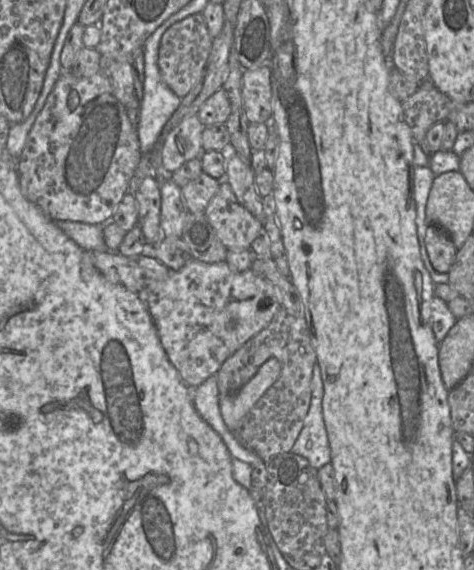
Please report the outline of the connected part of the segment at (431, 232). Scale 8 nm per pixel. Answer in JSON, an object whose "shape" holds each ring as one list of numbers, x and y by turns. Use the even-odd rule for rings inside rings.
{"shape":[[429,224,426,229,425,245,434,269,440,273,448,273,458,250,449,234,441,227]]}

